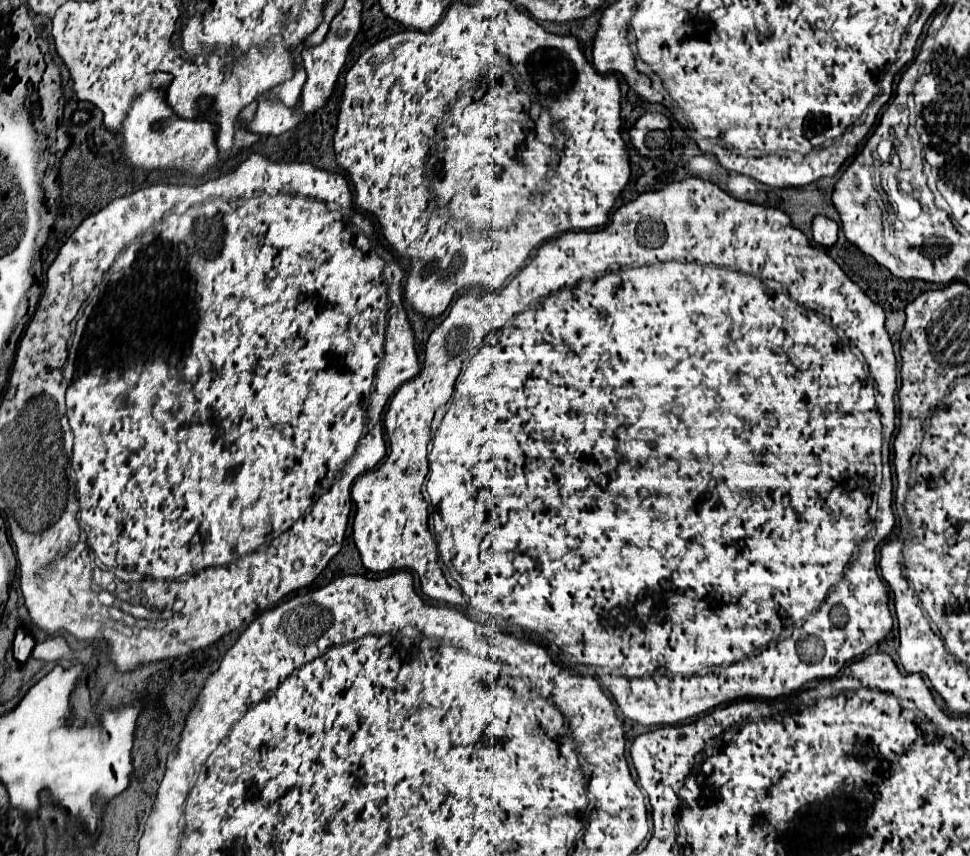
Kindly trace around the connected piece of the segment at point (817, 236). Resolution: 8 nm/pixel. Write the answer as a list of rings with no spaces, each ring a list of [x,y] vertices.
[[[817,215],[813,219],[813,239],[815,243],[819,245],[825,245],[825,247],[831,247],[835,241],[837,241],[837,223],[825,215]]]

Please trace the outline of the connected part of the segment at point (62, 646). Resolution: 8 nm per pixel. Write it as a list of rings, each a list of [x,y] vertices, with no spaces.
[[[61,635],[49,637],[47,641],[37,641],[31,655],[35,659],[41,659],[41,661],[57,661],[61,657],[73,659],[73,651],[67,647],[67,643],[65,643],[65,639]]]

